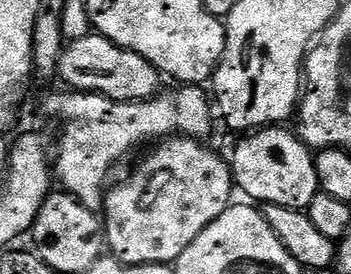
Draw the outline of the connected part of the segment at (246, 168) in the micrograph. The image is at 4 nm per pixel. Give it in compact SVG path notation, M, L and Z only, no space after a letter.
M265 128L241 137L232 154L232 178L257 203L307 211L310 200L321 193L316 160L293 131L284 129L288 128Z

